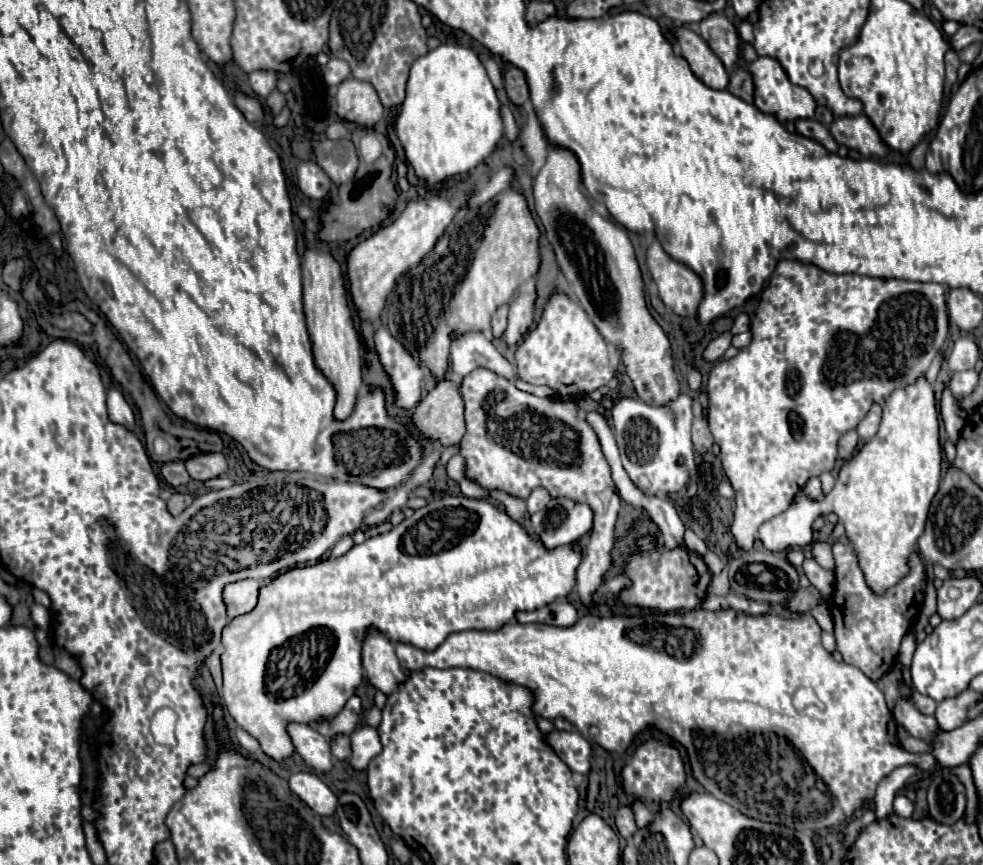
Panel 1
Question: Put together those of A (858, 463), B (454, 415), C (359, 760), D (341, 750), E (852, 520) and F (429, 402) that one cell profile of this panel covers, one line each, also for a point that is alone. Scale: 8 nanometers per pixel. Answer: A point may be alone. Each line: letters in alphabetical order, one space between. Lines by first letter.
A E
B F
C
D

